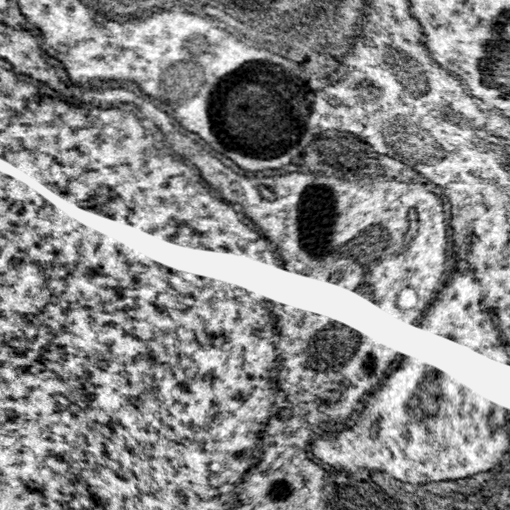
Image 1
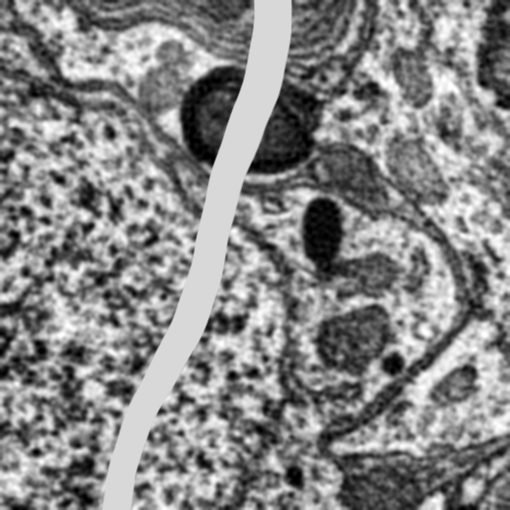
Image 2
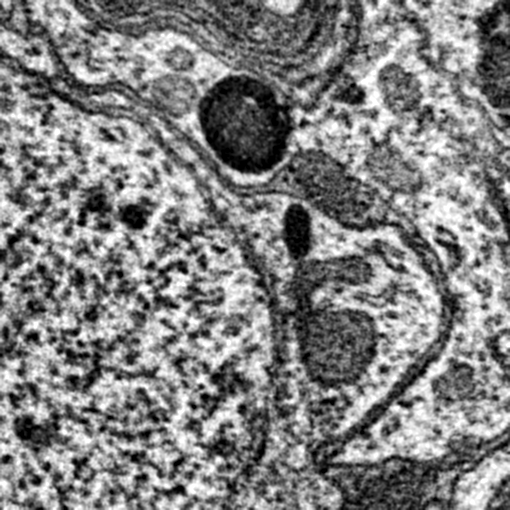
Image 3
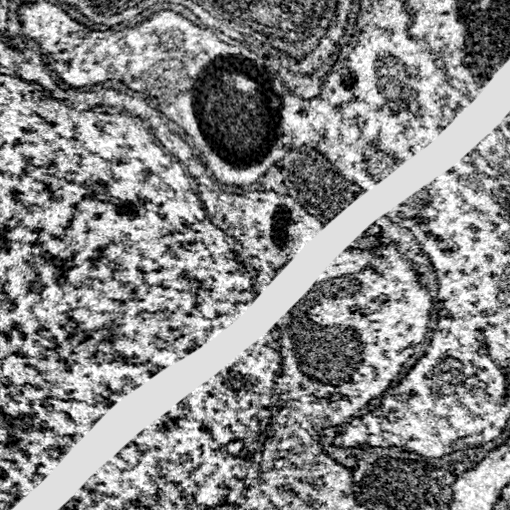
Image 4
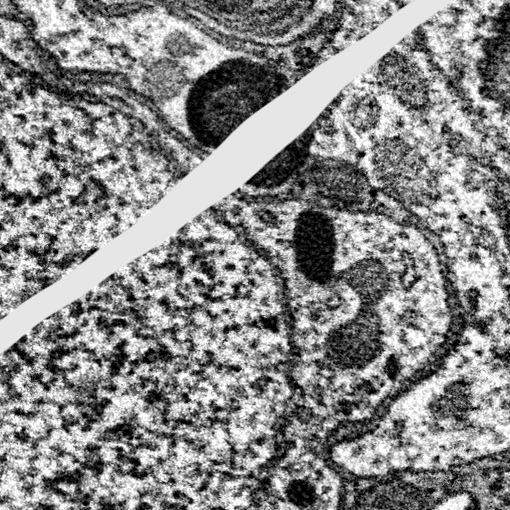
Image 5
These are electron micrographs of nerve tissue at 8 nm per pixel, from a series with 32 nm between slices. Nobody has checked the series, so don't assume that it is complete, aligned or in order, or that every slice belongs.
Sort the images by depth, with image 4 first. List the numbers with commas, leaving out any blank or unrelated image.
4, 3, 2, 1, 5

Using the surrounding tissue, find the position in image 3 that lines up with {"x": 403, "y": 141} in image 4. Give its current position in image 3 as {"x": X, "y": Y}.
{"x": 411, "y": 148}

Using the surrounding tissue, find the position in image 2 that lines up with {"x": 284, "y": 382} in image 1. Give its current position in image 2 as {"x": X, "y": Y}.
{"x": 298, "y": 367}

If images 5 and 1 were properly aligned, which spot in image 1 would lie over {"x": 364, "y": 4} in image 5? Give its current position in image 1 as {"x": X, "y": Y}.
{"x": 382, "y": 14}

